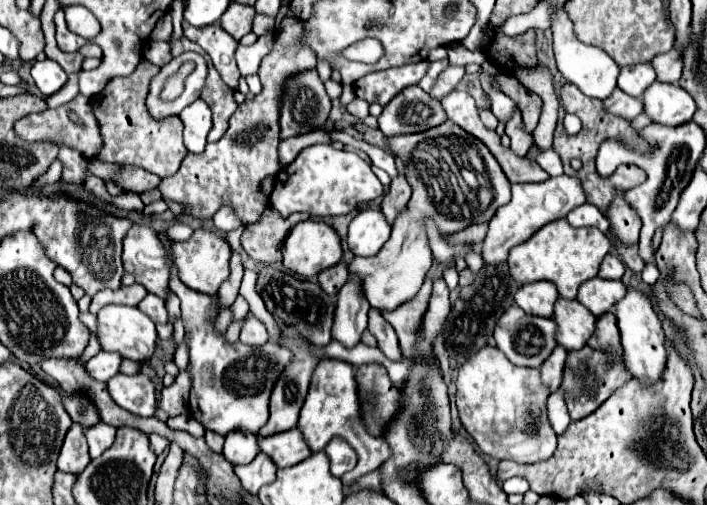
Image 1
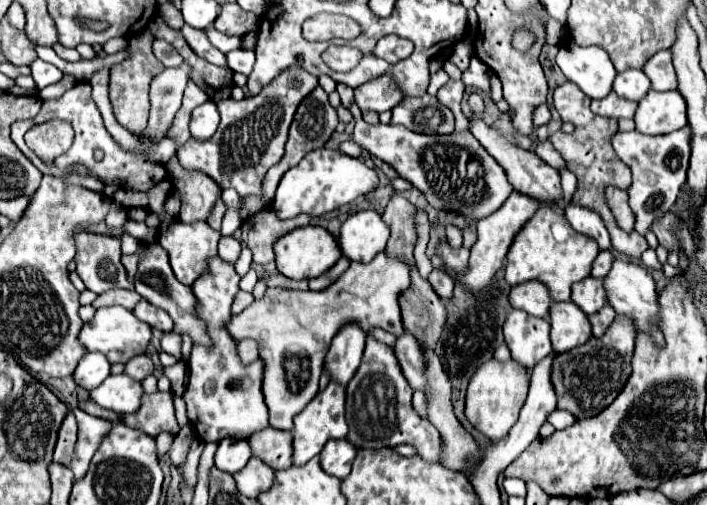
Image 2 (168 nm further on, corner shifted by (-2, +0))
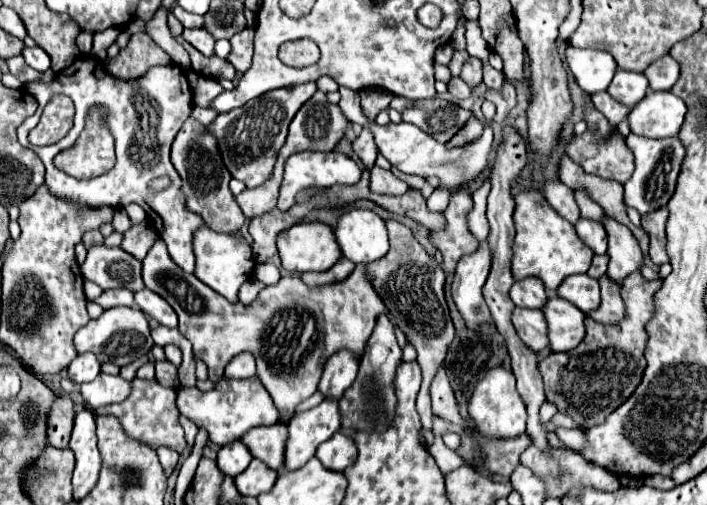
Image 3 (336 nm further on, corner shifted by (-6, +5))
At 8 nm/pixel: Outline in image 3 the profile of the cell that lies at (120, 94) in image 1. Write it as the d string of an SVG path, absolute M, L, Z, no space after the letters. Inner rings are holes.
M145 33L131 35L125 49L119 51L119 55L107 61L107 71L123 81L139 79L143 77L151 67L155 65L169 65L171 57Z

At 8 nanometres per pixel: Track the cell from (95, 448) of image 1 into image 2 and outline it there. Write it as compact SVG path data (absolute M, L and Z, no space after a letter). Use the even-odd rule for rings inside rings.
M75 408L73 414L79 424L79 434L77 434L77 444L75 444L75 454L71 458L71 470L75 472L75 480L81 480L89 470L89 462L95 450L99 448L103 434L107 434L107 430L111 428L111 422L85 414L79 408Z

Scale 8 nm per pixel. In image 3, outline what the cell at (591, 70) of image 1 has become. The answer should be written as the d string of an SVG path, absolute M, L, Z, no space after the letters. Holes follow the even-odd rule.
M567 45L565 61L571 73L575 75L579 87L589 95L607 91L617 71L617 65L611 53L599 51L599 49L577 49Z

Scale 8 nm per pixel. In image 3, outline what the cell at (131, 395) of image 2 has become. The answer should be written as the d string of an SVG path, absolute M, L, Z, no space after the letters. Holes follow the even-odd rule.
M99 373L99 377L91 383L81 385L81 395L91 409L99 409L103 405L125 401L131 393L131 383L123 377L113 377L107 373Z

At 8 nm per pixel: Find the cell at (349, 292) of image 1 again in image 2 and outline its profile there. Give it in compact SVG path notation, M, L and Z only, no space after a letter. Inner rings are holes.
M347 324L337 332L325 358L325 370L331 382L337 382L341 386L349 384L355 370L359 368L363 348L365 348L365 334L363 330L359 330L359 326Z

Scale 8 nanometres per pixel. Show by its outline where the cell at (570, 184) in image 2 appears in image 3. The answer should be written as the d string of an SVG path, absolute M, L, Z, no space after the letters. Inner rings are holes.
M577 189L575 191L575 201L577 201L579 209L581 209L581 217L595 219L595 221L603 221L605 219L605 211L587 195L587 191Z

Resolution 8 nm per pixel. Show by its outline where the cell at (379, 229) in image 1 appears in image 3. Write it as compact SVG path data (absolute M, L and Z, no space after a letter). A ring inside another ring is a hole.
M349 209L335 229L343 257L353 263L371 263L389 251L385 221L369 209Z

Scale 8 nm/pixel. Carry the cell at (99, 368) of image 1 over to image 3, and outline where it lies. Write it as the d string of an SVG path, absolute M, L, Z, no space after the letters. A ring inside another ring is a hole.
M83 353L83 355L77 355L73 359L73 363L69 365L67 373L69 373L69 379L73 383L89 383L93 381L101 371L101 361L93 355L93 353Z

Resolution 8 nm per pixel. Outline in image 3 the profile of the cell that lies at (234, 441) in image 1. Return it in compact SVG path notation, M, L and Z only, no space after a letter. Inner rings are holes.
M231 441L225 447L221 447L219 453L217 453L219 469L225 475L231 475L231 477L235 477L241 471L245 471L249 461L251 461L251 453L249 453L249 449L241 441Z

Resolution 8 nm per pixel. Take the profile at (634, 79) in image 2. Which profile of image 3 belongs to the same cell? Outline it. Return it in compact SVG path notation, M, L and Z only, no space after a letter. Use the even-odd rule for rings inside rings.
M617 71L607 93L617 99L619 103L627 107L635 107L647 93L649 81L643 73L633 73L633 71Z

